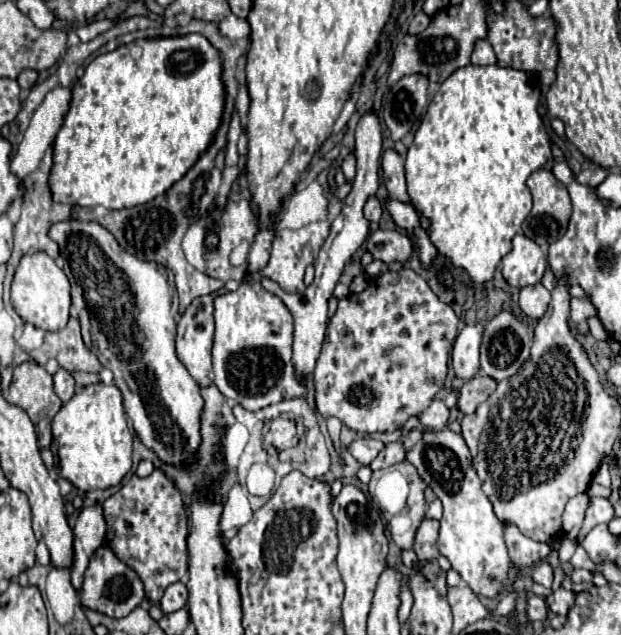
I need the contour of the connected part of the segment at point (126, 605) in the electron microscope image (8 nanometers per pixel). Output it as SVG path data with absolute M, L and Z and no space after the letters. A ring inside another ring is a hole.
M108 545L98 547L94 551L90 565L86 569L86 575L84 575L80 603L88 609L94 609L108 617L120 619L120 617L126 617L132 609L140 607L142 601L144 601L144 583L138 577L138 573L130 565L126 565L122 559L118 559Z

